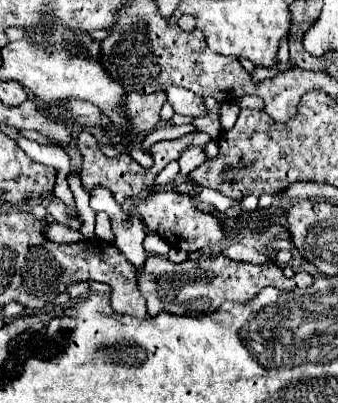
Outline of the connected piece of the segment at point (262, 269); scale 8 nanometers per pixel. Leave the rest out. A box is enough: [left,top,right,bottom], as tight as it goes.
[137,256,295,318]

